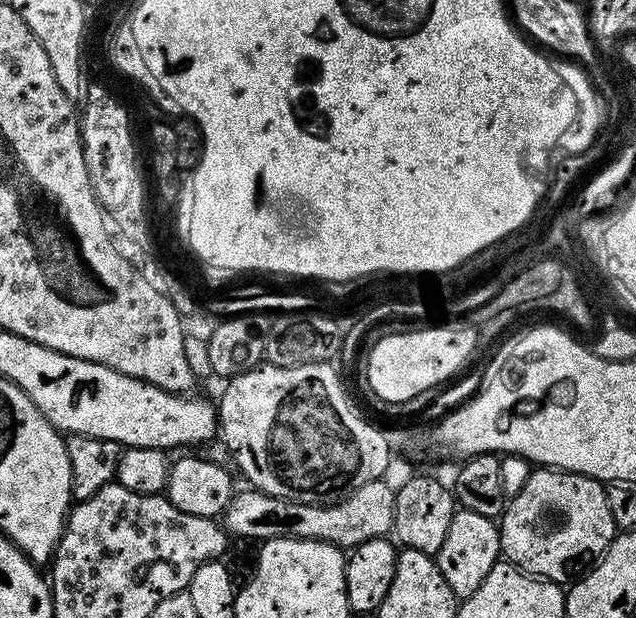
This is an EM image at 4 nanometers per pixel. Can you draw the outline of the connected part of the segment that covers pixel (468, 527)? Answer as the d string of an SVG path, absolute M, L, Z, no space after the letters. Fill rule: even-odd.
M459 508L454 514L452 524L448 526L448 536L440 546L440 551L436 555L440 575L444 575L444 583L452 587L454 596L465 599L484 583L484 578L488 576L488 571L500 560L502 551L502 534L495 518L476 515L476 511L468 511Z

